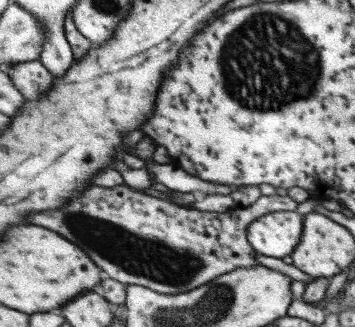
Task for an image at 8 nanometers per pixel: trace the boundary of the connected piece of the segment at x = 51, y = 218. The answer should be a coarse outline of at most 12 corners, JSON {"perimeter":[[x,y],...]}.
{"perimeter":[[93,185],[32,224],[113,280],[176,295],[258,265],[260,194],[204,212]]}

